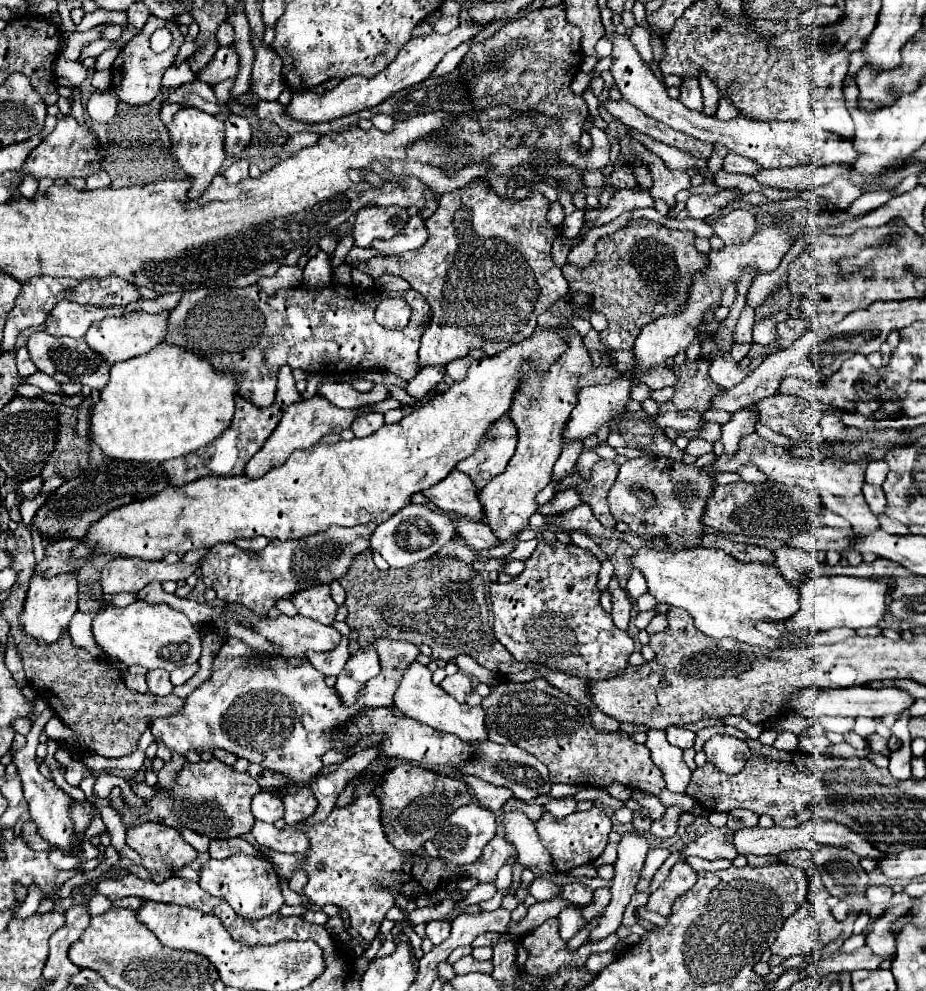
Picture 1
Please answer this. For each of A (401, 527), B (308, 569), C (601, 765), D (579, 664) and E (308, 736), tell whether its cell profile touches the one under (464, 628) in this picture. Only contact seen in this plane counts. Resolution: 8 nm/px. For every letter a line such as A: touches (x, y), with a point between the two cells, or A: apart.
A: touches (409, 565)
B: touches (350, 563)
C: touches (568, 694)
D: touches (534, 662)
E: touches (391, 639)

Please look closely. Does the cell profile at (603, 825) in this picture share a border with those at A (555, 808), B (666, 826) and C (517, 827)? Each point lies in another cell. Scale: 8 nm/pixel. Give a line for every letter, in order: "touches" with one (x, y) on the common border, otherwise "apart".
A: touches (556, 816)
B: apart
C: touches (544, 847)

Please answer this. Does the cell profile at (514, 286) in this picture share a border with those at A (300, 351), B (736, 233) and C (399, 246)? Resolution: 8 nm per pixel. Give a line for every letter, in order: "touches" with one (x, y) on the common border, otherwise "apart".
A: touches (426, 302)
B: apart
C: touches (412, 249)

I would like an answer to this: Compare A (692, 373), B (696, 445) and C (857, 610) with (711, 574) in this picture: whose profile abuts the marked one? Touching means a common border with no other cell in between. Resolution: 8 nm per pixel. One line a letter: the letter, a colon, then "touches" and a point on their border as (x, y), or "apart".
A: apart
B: apart
C: touches (776, 620)

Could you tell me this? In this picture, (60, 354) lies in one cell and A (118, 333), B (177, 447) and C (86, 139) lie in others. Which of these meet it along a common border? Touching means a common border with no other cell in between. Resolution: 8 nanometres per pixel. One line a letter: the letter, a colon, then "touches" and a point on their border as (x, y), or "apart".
A: touches (94, 351)
B: touches (108, 377)
C: apart

